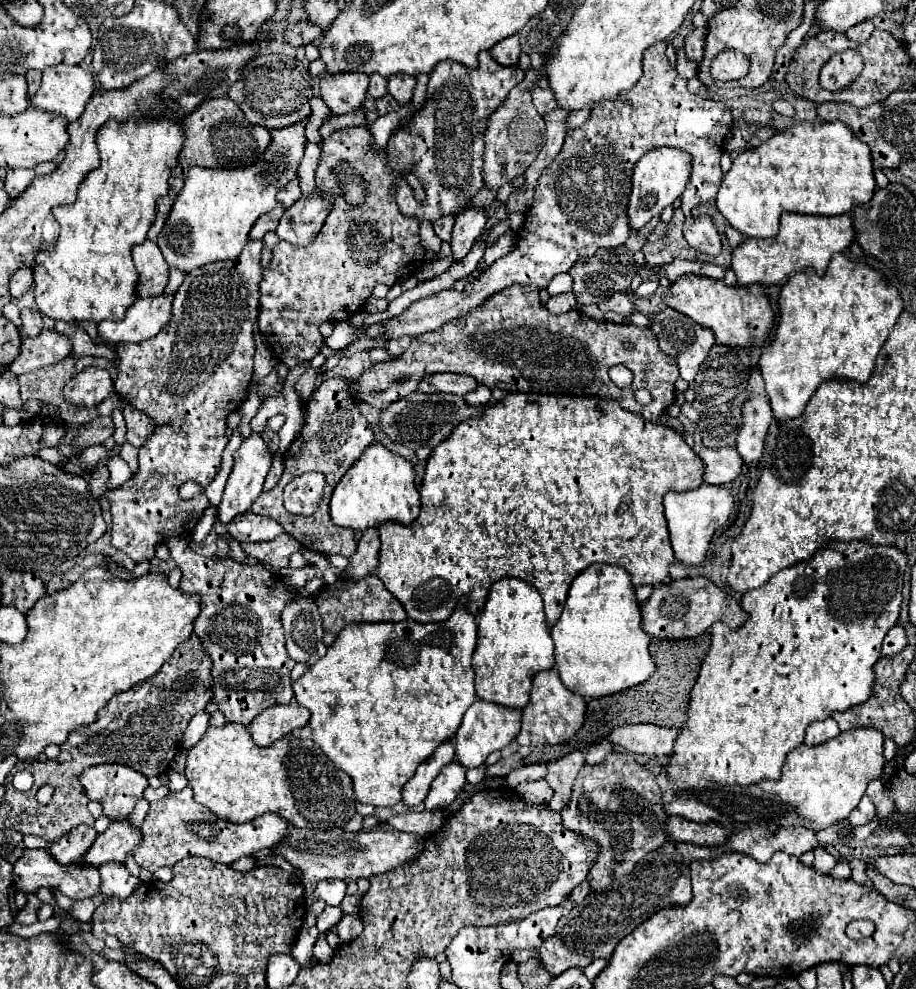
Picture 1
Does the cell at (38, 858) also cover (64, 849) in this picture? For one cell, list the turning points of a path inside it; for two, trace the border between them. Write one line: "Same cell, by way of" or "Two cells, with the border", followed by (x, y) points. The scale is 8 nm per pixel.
Two cells, with the border (48, 847), (50, 853), (54, 856), (54, 859), (57, 859), (59, 862), (62, 862), (63, 864), (70, 864), (75, 861), (79, 861)

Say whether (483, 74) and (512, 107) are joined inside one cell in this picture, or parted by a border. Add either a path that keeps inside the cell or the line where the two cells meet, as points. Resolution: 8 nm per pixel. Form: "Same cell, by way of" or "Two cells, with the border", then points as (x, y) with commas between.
Two cells, with the border (483, 181), (483, 152), (485, 149), (483, 132), (486, 130), (486, 121), (500, 107), (503, 100), (506, 100), (508, 93), (524, 80), (525, 72)

